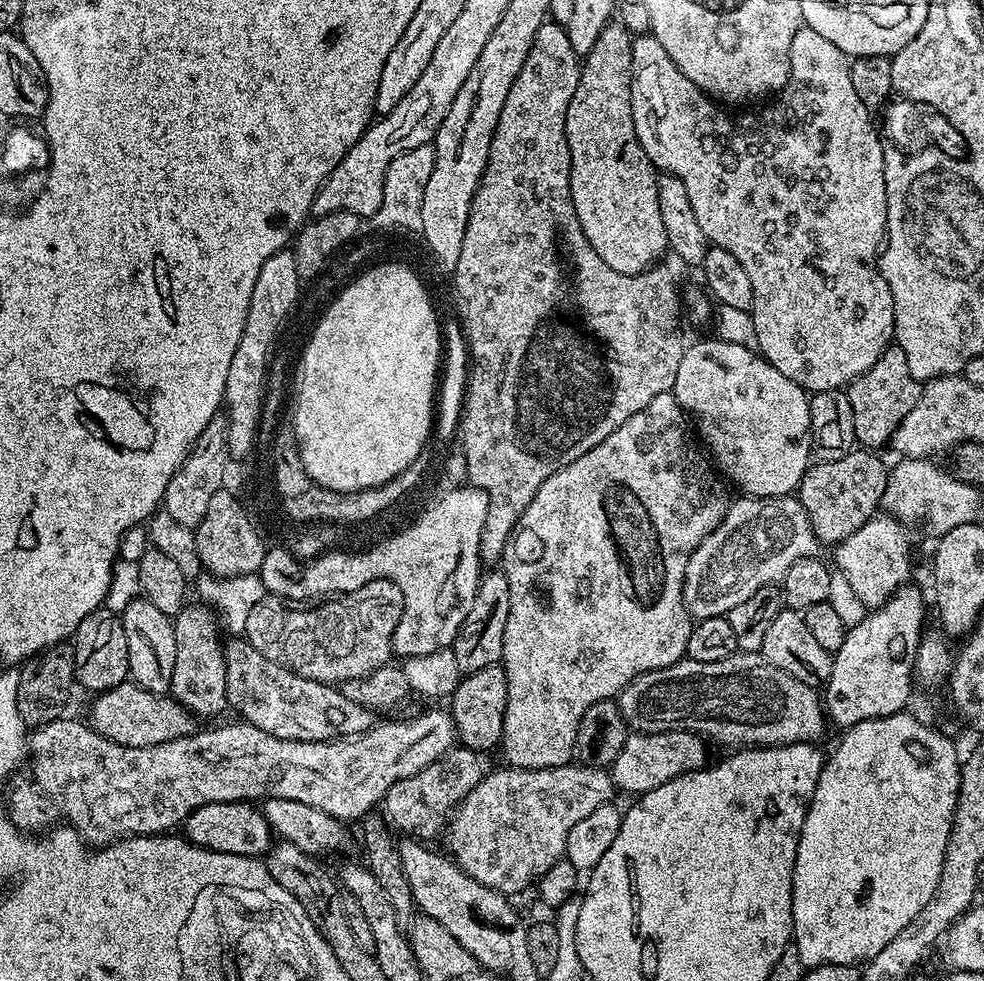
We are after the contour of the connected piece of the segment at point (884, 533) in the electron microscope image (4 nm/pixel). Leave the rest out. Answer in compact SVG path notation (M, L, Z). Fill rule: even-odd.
M877 514L865 522L857 532L850 534L850 538L835 545L837 564L835 567L854 586L854 592L858 594L858 598L862 598L865 609L875 610L882 607L894 592L909 583L908 575L912 572L912 540L908 537L908 532L909 529L901 524L895 516Z

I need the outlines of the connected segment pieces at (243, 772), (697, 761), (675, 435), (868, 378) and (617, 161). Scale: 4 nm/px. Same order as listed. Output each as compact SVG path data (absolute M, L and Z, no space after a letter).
M432 706L432 709L429 710L429 712L424 712L421 714L421 716L416 716L413 718L413 720L392 720L389 722L389 724L380 724L380 722L373 723L372 727L368 728L363 732L362 734L358 734L357 736L345 736L341 739L338 740L323 740L322 742L298 742L297 740L287 740L286 738L274 738L274 734L266 734L266 730L258 730L258 726L254 726L253 724L247 723L247 722L239 722L240 724L224 724L221 726L221 728L208 728L203 732L203 730L197 730L192 733L190 736L183 736L182 738L178 738L174 742L162 742L161 744L151 744L150 746L122 746L118 742L110 742L110 738L106 738L102 734L98 734L95 732L91 726L89 726L83 719L80 720L66 720L67 718L59 718L54 721L49 722L48 725L42 725L40 728L35 729L27 737L26 740L26 752L27 755L30 757L30 764L32 760L32 769L29 770L28 776L24 776L21 778L20 781L17 782L16 785L13 783L11 785L12 788L12 797L9 798L8 801L6 801L6 807L8 810L8 815L12 821L13 824L16 825L17 829L21 833L24 834L29 834L28 832L36 832L39 833L41 829L39 830L40 827L43 826L43 824L48 824L47 826L52 826L57 823L56 820L61 816L62 819L61 821L67 822L71 827L75 828L77 832L80 833L81 837L85 841L88 840L90 843L89 845L92 846L107 846L115 841L118 840L127 840L128 837L130 836L154 836L157 834L164 834L167 833L169 830L175 829L172 828L175 826L180 826L183 825L184 819L189 816L191 812L194 810L198 810L198 806L206 806L207 804L217 804L218 802L234 802L235 800L239 800L241 802L263 802L266 800L269 800L270 798L294 798L294 802L306 802L306 806L314 806L318 810L322 810L326 814L330 814L334 819L339 820L341 822L349 822L348 820L353 820L353 822L359 821L361 818L369 815L373 811L372 808L381 803L383 801L384 795L386 794L386 790L390 790L390 786L394 786L394 782L398 782L402 778L410 778L414 774L418 774L418 770L422 770L426 766L430 766L433 762L435 762L438 758L442 758L444 755L448 753L449 750L453 748L453 746L457 743L457 738L456 738L456 727L454 726L454 722L452 721L451 715L447 711L444 712L439 712L438 709L439 707Z
M632 732L622 746L622 754L611 766L612 782L621 793L643 794L662 788L670 778L705 767L710 760L707 746L705 737L694 732Z
M672 392L658 394L654 402L646 406L646 410L638 410L634 418L626 418L626 422L622 422L622 426L618 426L614 434L602 438L602 442L598 442L594 450L586 450L582 458L570 462L570 466L562 466L558 474L550 474L550 478L546 478L546 482L538 486L538 494L534 494L534 502L530 502L522 518L518 518L504 547L502 561L502 571L506 574L506 582L510 586L510 614L506 618L506 630L502 642L504 655L502 667L508 685L506 686L506 718L502 726L499 747L504 748L504 756L508 759L505 761L511 767L542 770L569 763L576 751L578 722L582 722L582 714L586 714L586 710L590 710L594 702L619 697L621 690L634 678L650 670L662 670L685 659L694 623L693 617L688 614L687 606L684 605L686 566L690 562L690 554L694 554L697 546L720 525L722 518L728 513L730 503L730 495L728 496L727 490L724 489L725 481L714 471L709 457L703 451L700 453L696 449L697 441L694 436L692 441L691 435L693 436L693 433L690 431L686 413L677 402L675 395Z
M891 343L888 349L851 384L846 391L850 398L850 411L854 414L854 434L856 443L864 450L880 450L880 447L891 441L894 430L914 410L920 397L921 381L910 374L910 365L906 362L906 353L896 343Z
M619 22L607 24L598 34L598 42L594 42L594 50L583 57L578 78L578 90L574 90L574 98L570 98L570 106L566 106L564 119L564 133L570 150L570 198L574 202L574 214L578 214L578 222L582 222L582 234L586 234L586 242L594 246L594 254L610 266L610 270L618 270L618 274L638 274L653 267L660 255L668 252L666 242L666 226L662 226L662 213L658 211L658 170L652 165L652 160L642 150L642 142L638 142L638 134L634 130L634 114L632 113L632 41L634 37L626 30L626 26Z

